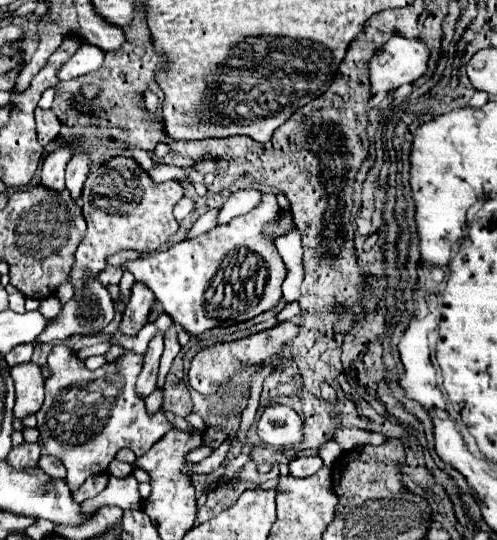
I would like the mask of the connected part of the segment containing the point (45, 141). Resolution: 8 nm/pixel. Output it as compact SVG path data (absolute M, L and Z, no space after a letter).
M36 108L36 126L38 126L38 140L44 148L60 136L60 122L52 114L52 110Z

